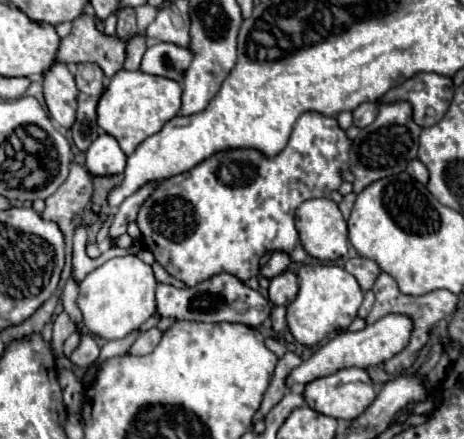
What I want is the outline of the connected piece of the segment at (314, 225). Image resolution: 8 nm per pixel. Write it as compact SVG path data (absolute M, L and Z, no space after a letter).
M318 198L318 200L306 200L298 206L296 212L296 230L300 234L300 242L304 250L318 258L318 260L338 260L348 254L348 230L346 220L342 218L342 212L338 204L330 198Z

